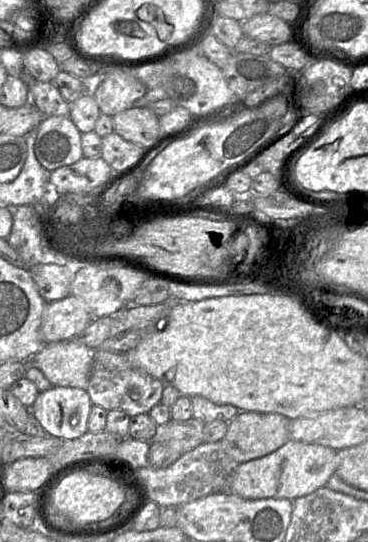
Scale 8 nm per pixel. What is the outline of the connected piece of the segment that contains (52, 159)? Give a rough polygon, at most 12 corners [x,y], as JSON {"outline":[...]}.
{"outline":[[68,115],[44,116],[34,152],[49,172],[83,157]]}

